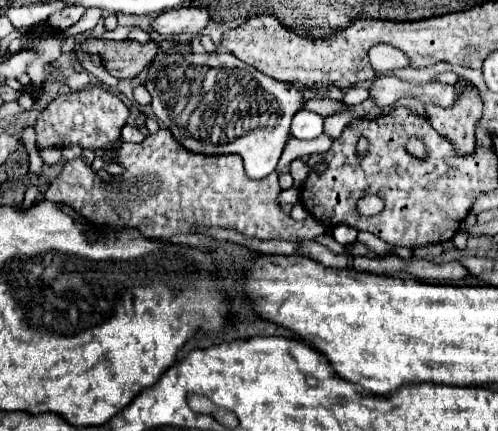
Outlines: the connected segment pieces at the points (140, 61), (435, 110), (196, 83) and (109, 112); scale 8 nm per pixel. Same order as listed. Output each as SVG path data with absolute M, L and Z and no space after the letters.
M86 39L82 49L98 55L104 69L116 79L134 79L140 71L154 59L158 45L156 43L138 43L138 41L102 41Z
M476 87L474 91L466 91L458 99L456 107L444 109L430 103L424 107L424 111L432 121L432 127L442 137L448 137L460 155L474 153L474 129L482 117L482 97Z
M160 53L148 71L146 89L152 95L150 105L154 115L174 133L174 137L188 151L202 155L236 153L244 159L246 175L252 179L264 179L276 169L284 145L292 135L292 117L304 105L304 89L292 83L276 81L246 65L232 53Z
M86 87L78 93L68 93L56 97L46 111L36 121L36 143L38 149L44 147L68 147L72 143L82 145L84 149L104 149L102 159L112 163L112 151L118 149L120 131L128 119L126 105L112 93L104 91L102 87Z

